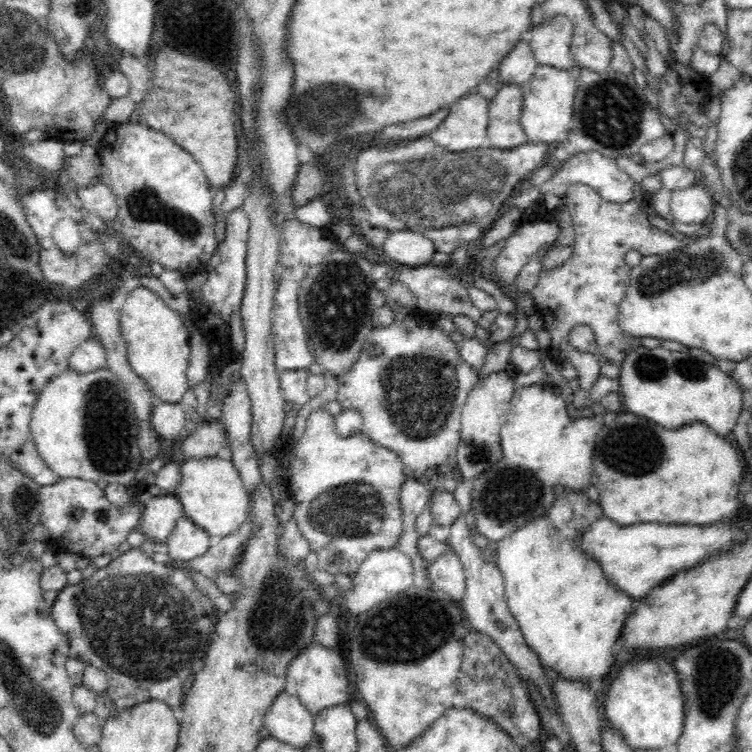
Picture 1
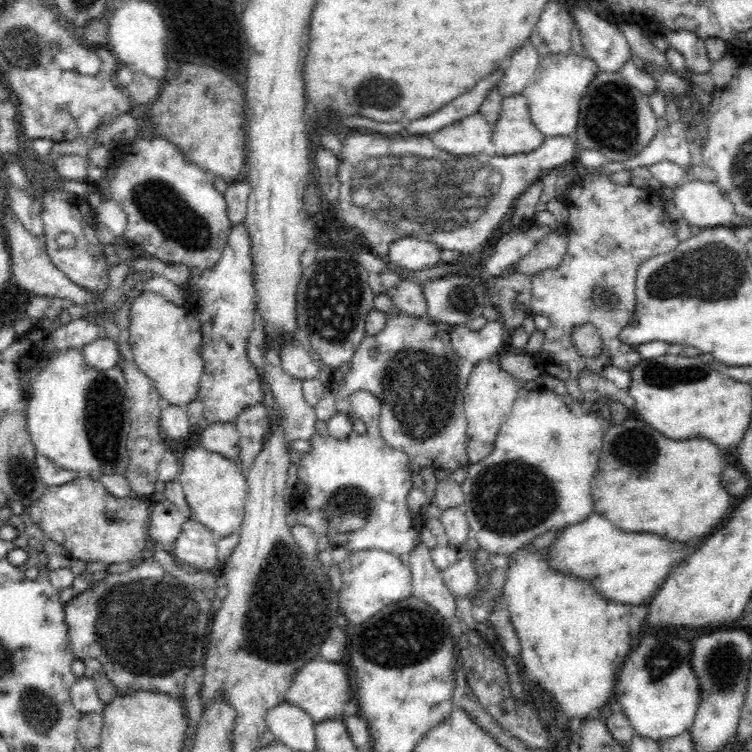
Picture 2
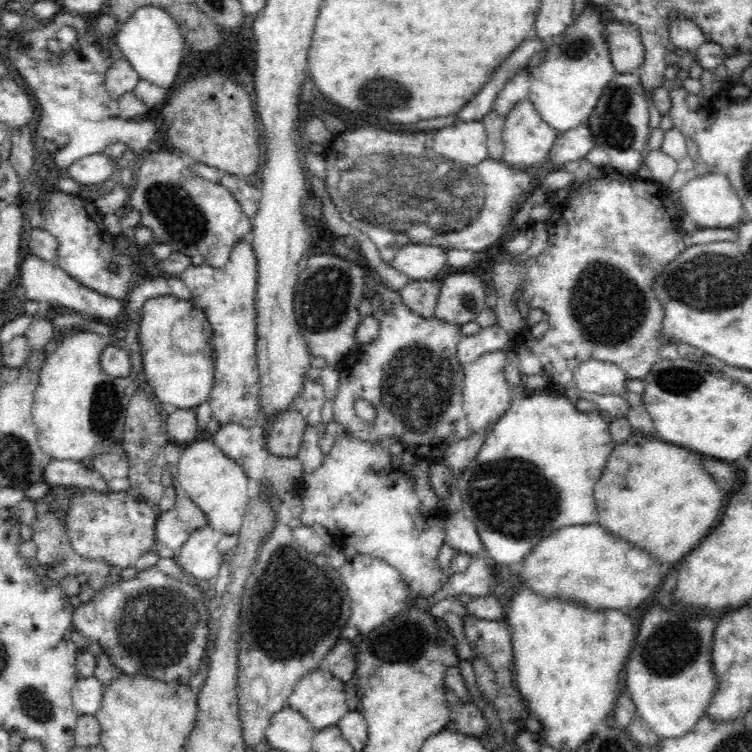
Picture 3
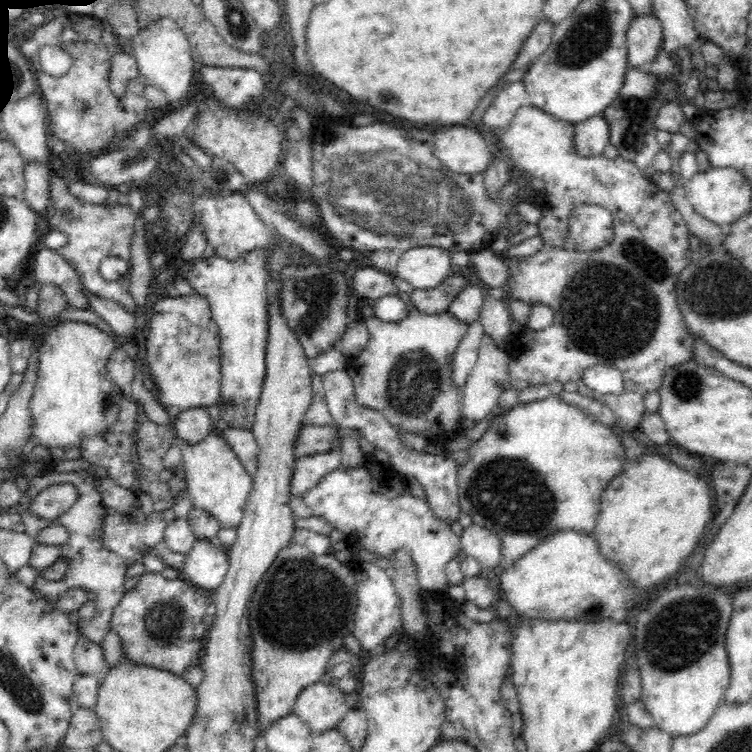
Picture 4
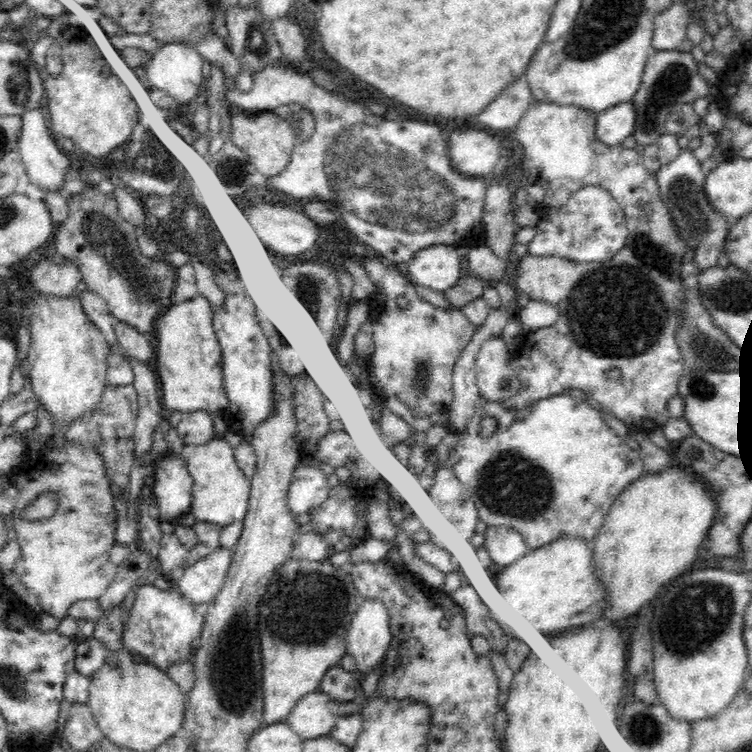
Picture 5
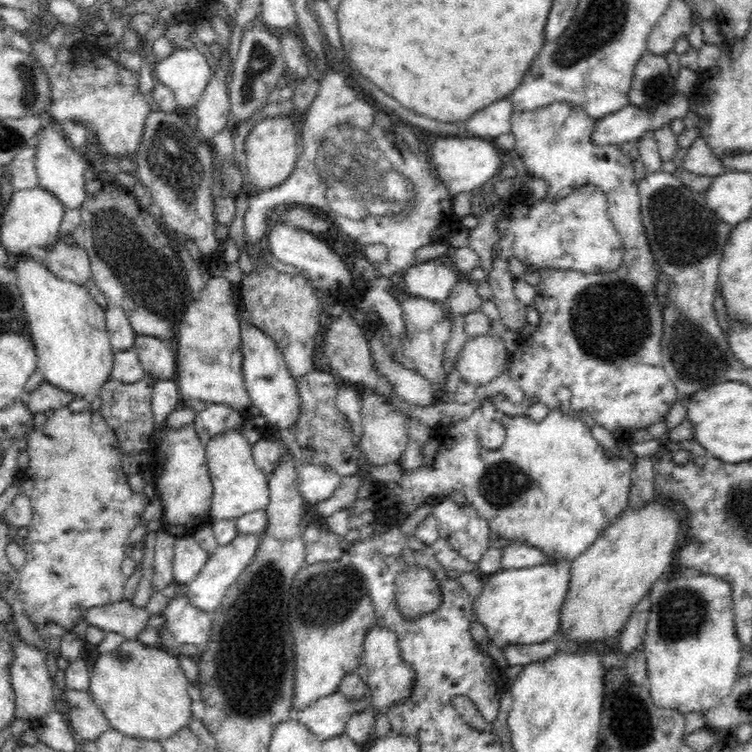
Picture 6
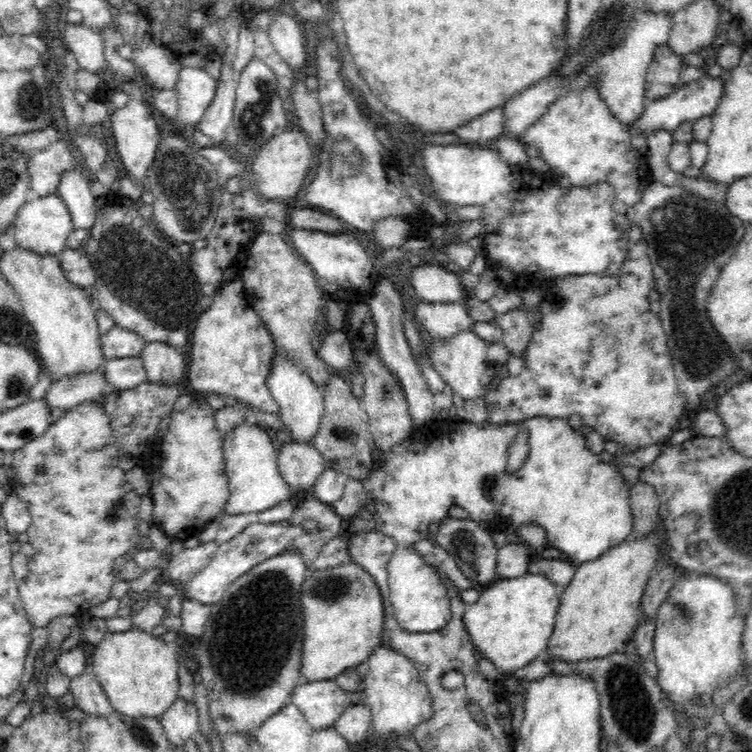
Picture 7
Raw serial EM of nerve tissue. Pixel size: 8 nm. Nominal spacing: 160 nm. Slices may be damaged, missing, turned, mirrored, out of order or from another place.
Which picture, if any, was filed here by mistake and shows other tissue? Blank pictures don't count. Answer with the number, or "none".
none

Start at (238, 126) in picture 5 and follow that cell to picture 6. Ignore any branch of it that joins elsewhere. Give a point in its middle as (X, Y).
(271, 145)

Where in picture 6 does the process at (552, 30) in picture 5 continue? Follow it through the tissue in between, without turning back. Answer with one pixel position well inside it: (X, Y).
(562, 10)

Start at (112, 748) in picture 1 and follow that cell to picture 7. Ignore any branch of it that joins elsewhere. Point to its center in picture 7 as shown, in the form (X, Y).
(140, 675)

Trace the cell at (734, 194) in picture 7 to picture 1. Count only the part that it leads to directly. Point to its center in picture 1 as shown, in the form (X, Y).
(693, 206)

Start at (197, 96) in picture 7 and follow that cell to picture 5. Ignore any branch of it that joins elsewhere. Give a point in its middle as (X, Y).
(176, 69)

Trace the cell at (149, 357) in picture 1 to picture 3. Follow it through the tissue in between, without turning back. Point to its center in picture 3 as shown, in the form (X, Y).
(175, 341)

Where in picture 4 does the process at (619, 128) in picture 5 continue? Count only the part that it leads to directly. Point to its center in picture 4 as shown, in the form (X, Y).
(591, 137)

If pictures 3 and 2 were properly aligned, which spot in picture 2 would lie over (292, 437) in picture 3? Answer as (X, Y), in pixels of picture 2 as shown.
(292, 437)

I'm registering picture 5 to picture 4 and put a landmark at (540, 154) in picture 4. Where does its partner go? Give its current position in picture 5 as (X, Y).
(549, 148)

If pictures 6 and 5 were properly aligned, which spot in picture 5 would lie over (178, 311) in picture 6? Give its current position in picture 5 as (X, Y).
(170, 315)

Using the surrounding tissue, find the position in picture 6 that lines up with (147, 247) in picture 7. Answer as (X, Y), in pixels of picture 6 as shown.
(148, 243)

